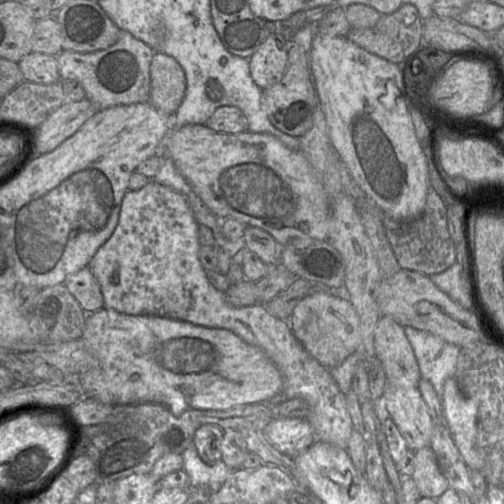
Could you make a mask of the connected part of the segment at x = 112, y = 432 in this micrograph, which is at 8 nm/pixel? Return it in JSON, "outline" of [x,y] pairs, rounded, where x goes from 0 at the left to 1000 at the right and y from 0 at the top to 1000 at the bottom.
{"outline":[[[252,802],[230,804],[210,831],[200,837],[196,859],[177,871],[171,903],[188,931],[188,960],[230,956],[262,940],[296,940],[310,915],[325,903],[361,901],[383,877],[387,857],[403,843],[431,843],[440,851],[478,851],[508,835],[538,829],[534,802],[504,802],[474,806],[454,813],[373,813],[357,823],[345,823],[337,812],[315,802]]]}

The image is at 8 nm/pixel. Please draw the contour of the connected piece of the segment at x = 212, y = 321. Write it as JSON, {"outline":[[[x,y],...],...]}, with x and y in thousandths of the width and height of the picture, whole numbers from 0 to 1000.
{"outline":[[[300,357],[294,365],[290,365],[284,373],[276,377],[254,379],[242,397],[238,425],[236,425],[236,438],[232,442],[232,448],[224,464],[192,496],[192,500],[188,502],[188,506],[185,508],[185,512],[175,524],[175,532],[179,534],[185,548],[188,550],[188,554],[198,565],[198,573],[204,585],[204,599],[206,599],[204,611],[218,611],[236,621],[254,623],[254,625],[308,625],[317,629],[329,629],[347,635],[375,639],[393,647],[448,653],[466,661],[488,681],[518,692],[532,706],[532,710],[550,726],[550,730],[556,734],[565,754],[565,776],[563,776],[565,786],[593,788],[603,792],[611,800],[615,810],[611,835],[619,843],[619,849],[627,863],[627,871],[631,875],[657,879],[661,883],[685,891],[700,853],[712,849],[704,849],[696,835],[696,827],[687,808],[685,780],[681,780],[675,774],[673,766],[669,764],[669,760],[665,758],[663,750],[655,740],[655,732],[647,730],[637,720],[633,720],[605,694],[599,683],[583,667],[569,635],[556,635],[540,627],[526,613],[524,605],[518,603],[472,611],[460,607],[448,597],[446,581],[433,577],[419,565],[415,554],[409,548],[407,536],[397,524],[395,518],[397,486],[393,482],[391,456],[393,456],[393,448],[371,397],[351,379],[341,377],[335,371],[329,371],[325,367],[313,365],[306,357]]]}

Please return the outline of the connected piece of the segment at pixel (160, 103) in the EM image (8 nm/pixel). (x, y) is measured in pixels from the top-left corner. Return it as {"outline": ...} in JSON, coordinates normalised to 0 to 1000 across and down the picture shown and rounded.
{"outline":[[[308,101],[298,129],[298,159],[298,204],[329,230],[343,228],[369,181],[363,135],[343,113]]]}

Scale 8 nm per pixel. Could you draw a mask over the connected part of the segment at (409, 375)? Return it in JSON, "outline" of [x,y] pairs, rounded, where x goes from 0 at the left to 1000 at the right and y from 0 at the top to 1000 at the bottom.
{"outline":[[[758,625],[742,659],[742,704],[760,728],[770,760],[827,770],[837,746],[800,649],[780,631]]]}

